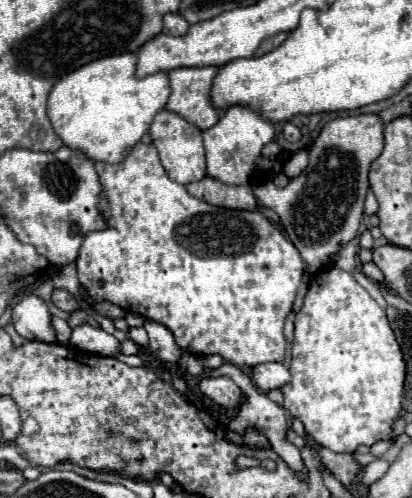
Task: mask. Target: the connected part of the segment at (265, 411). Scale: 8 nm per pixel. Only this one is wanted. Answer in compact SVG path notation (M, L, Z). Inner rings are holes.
M222 364L220 368L216 368L216 370L212 370L210 372L210 376L212 378L216 378L216 376L228 376L228 378L232 378L240 388L242 388L242 392L246 394L246 402L240 406L240 412L238 412L238 416L234 416L234 420L230 422L230 430L236 430L236 432L240 432L240 434L244 434L244 430L248 428L248 426L252 426L252 428L258 428L258 430L262 430L262 432L266 432L266 436L268 436L268 440L270 440L270 444L272 444L272 450L288 464L288 468L294 472L294 474L298 474L298 476L302 476L302 478L306 478L308 476L308 468L304 466L304 462L302 462L302 456L300 456L300 450L294 446L294 444L290 444L288 440L286 440L286 430L288 430L288 422L286 422L286 414L284 414L284 408L282 406L278 406L278 404L274 404L264 392L260 392L254 384L252 384L252 380L238 368L238 366L234 366L234 364Z

